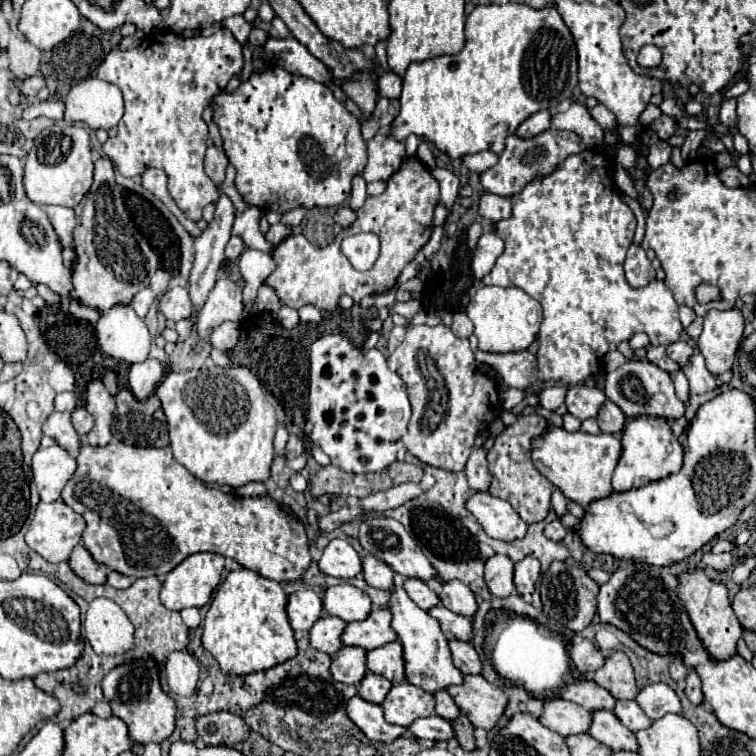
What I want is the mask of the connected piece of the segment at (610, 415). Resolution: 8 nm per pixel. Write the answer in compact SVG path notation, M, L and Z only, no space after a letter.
M606 402L602 406L602 410L598 412L596 420L598 420L598 424L600 424L604 434L616 434L616 432L624 430L626 416L624 416L624 412L614 402Z

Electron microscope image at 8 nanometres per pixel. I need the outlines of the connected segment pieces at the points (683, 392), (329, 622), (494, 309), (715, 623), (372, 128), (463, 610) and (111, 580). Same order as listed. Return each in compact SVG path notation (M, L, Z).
M678 370L676 374L670 374L670 376L672 376L672 382L674 382L674 386L676 386L676 394L678 394L678 398L686 402L686 400L688 400L688 380L686 380L684 372Z
M322 616L310 630L310 644L320 652L336 656L336 652L344 646L340 642L340 634L344 632L344 626L346 622L336 616Z
M480 286L466 306L466 314L474 324L474 334L478 338L478 350L506 354L512 350L526 350L538 336L542 322L542 306L524 290L510 286Z
M696 570L694 574L680 576L678 592L686 604L686 610L696 628L696 634L698 634L700 642L704 642L704 648L708 650L710 658L716 658L716 662L722 662L724 658L732 658L732 654L738 652L736 646L738 646L738 640L742 638L744 630L732 612L726 586L720 582L708 580L708 576L702 570Z
M380 98L378 104L376 104L376 110L374 110L374 118L370 122L364 122L362 124L362 130L366 136L372 136L376 134L376 130L380 126L386 126L386 124L392 124L396 114L400 110L400 102L398 100L390 100L390 98Z
M460 580L444 582L444 588L440 592L440 604L456 614L466 616L466 618L472 618L478 610L478 602L476 602L474 592Z
M110 572L108 574L108 586L112 586L112 588L128 588L130 584L132 584L134 580L132 578L128 578L128 576L124 576L124 574L120 574L120 572Z

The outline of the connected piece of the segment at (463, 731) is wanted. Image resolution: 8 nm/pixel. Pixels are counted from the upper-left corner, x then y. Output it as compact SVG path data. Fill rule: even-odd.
M460 714L460 716L458 716L454 722L452 722L452 726L454 726L456 738L458 738L458 742L460 742L462 750L476 750L474 726L470 724L470 720L468 720L464 714Z

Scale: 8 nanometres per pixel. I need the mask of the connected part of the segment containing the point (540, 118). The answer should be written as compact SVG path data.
M540 110L540 112L532 114L528 120L524 120L524 122L518 126L516 134L518 134L520 138L532 138L532 136L548 130L548 128L550 128L550 120L552 120L550 112L548 112L548 110Z

